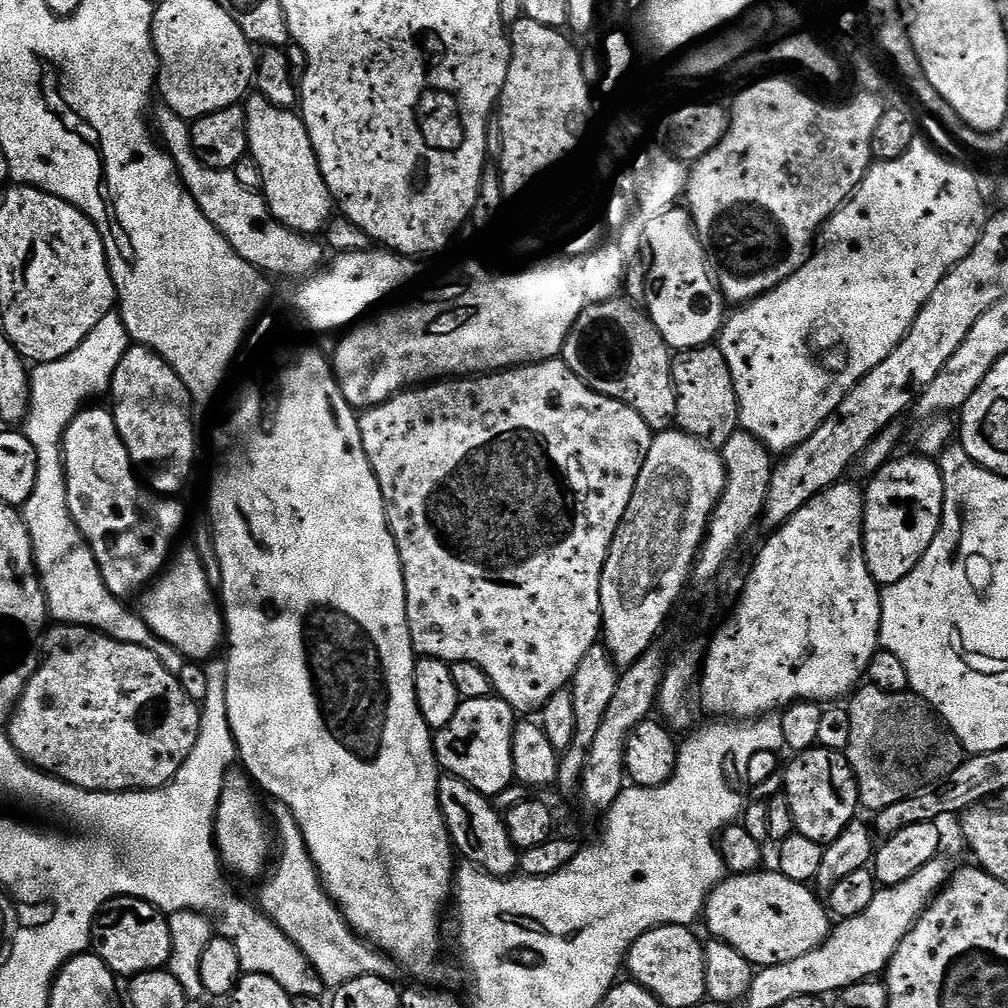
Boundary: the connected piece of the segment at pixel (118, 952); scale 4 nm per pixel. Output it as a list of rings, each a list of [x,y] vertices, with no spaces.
[[[118,896],[100,909],[92,923],[90,948],[120,978],[163,969],[172,953],[168,916],[150,902],[135,900],[133,896]]]

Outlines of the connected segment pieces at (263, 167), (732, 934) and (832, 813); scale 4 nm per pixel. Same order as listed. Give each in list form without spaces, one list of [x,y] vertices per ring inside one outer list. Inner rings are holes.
[[[252,94],[247,100],[248,104],[245,103],[243,109],[248,127],[248,150],[254,162],[258,162],[258,170],[262,174],[260,188],[268,202],[269,213],[280,223],[299,232],[316,234],[327,223],[328,211],[333,211],[334,201],[322,178],[303,120],[293,109],[279,108],[265,96]]]
[[[778,870],[764,871],[748,872],[745,876],[731,875],[708,896],[708,905],[704,907],[702,920],[703,923],[708,923],[711,935],[715,939],[724,940],[734,946],[734,950],[738,950],[738,954],[746,957],[753,966],[794,962],[794,958],[810,954],[810,950],[814,950],[828,939],[830,913],[825,901],[821,897],[819,900],[815,896],[817,893],[809,885],[794,882]]]
[[[815,747],[808,748],[804,752],[797,752],[791,757],[793,760],[787,761],[784,773],[783,795],[788,797],[790,802],[790,812],[794,814],[794,826],[799,835],[810,838],[810,842],[818,842],[822,845],[834,843],[838,834],[846,830],[857,819],[856,808],[861,807],[860,791],[854,770],[850,766],[847,755],[844,752],[835,752],[829,748]]]

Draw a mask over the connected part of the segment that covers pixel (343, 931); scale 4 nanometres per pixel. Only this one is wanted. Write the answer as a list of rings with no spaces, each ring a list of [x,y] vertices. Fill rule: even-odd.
[[[283,806],[277,809],[274,828],[278,833],[278,855],[267,877],[268,885],[260,892],[260,911],[280,927],[282,934],[286,934],[294,946],[298,946],[298,950],[302,950],[325,986],[339,986],[363,976],[380,976],[383,980],[392,980],[393,961],[373,948],[364,937],[356,935],[356,931],[340,913],[340,907],[332,895],[324,888],[320,872],[308,852],[299,821],[290,809]]]

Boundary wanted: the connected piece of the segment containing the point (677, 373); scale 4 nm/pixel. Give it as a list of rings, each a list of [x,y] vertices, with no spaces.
[[[705,346],[679,353],[672,362],[672,377],[678,398],[676,419],[679,431],[717,450],[723,449],[724,444],[730,442],[730,438],[740,428],[740,403],[734,386],[734,378],[730,378],[730,366],[726,366],[726,358],[719,347]]]

